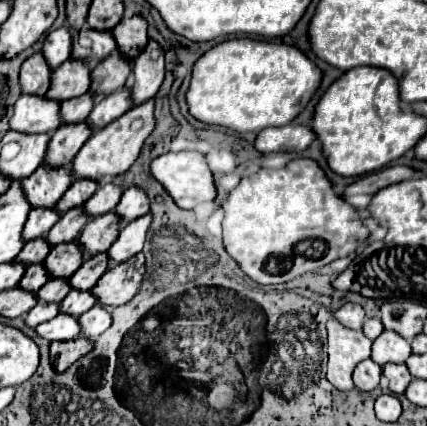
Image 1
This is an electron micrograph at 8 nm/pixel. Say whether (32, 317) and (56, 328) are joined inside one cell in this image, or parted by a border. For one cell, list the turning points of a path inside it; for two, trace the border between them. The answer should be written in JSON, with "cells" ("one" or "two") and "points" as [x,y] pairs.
{"cells":"two","points":[[35,328],[38,327],[40,324],[46,323],[47,321],[54,319],[60,312]]}

